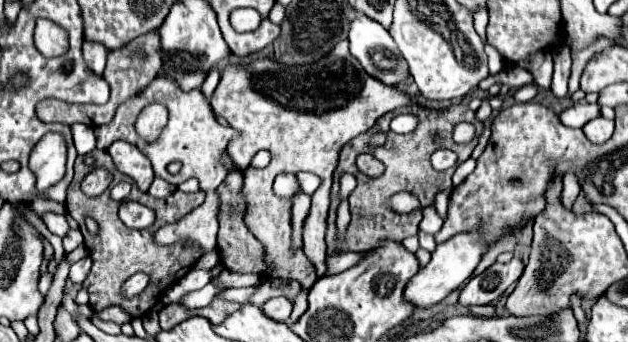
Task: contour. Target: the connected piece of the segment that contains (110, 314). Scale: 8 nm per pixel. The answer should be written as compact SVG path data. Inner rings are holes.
M109 306L107 310L93 312L93 316L97 316L99 320L113 320L117 324L125 324L127 322L127 312L121 306Z

